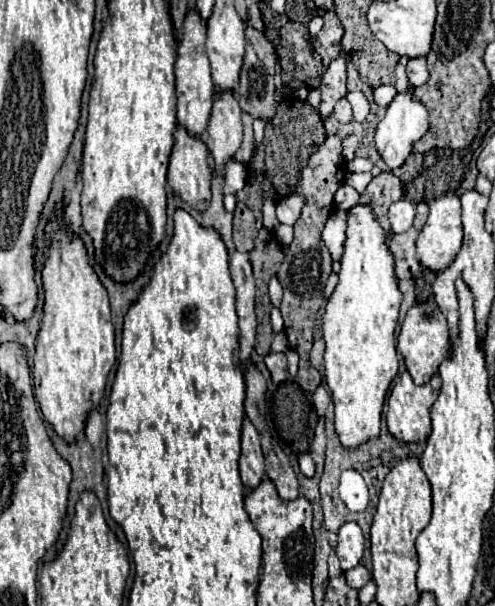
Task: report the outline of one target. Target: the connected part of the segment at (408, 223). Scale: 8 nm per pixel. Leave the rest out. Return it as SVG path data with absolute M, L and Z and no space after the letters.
M408 199L392 203L392 207L388 211L388 219L392 225L392 233L408 231L414 223L414 203Z

